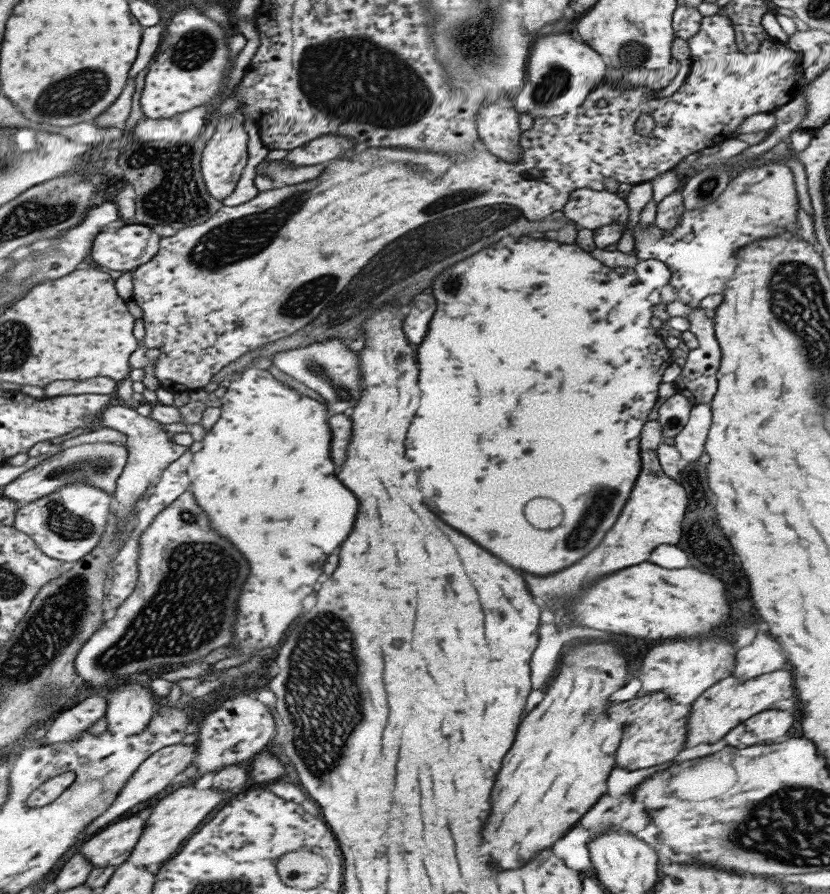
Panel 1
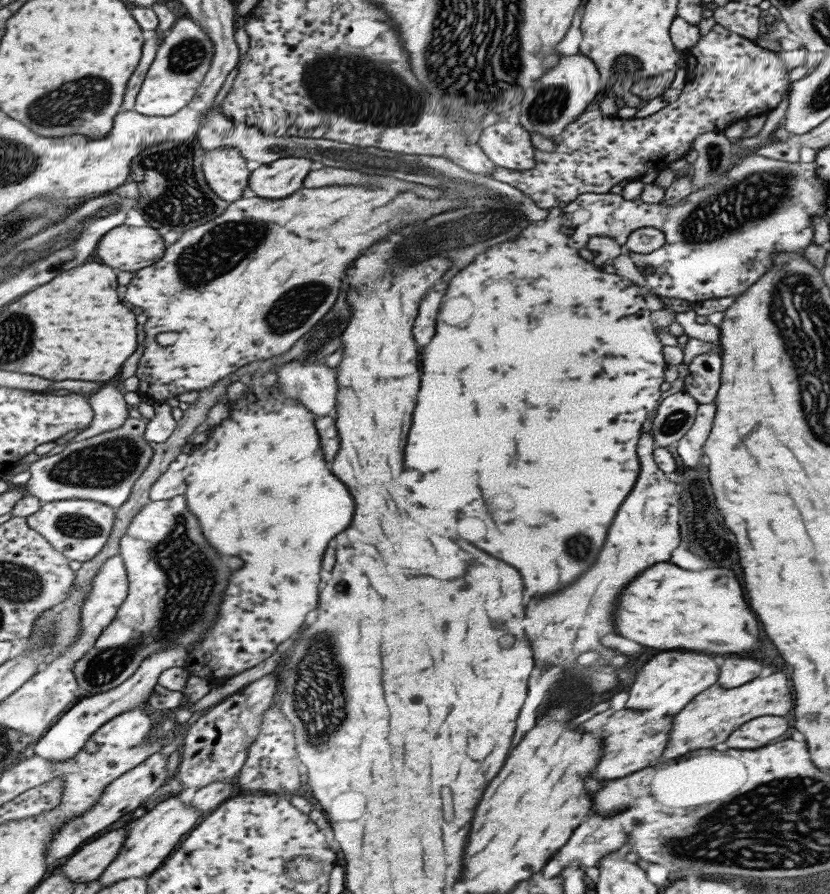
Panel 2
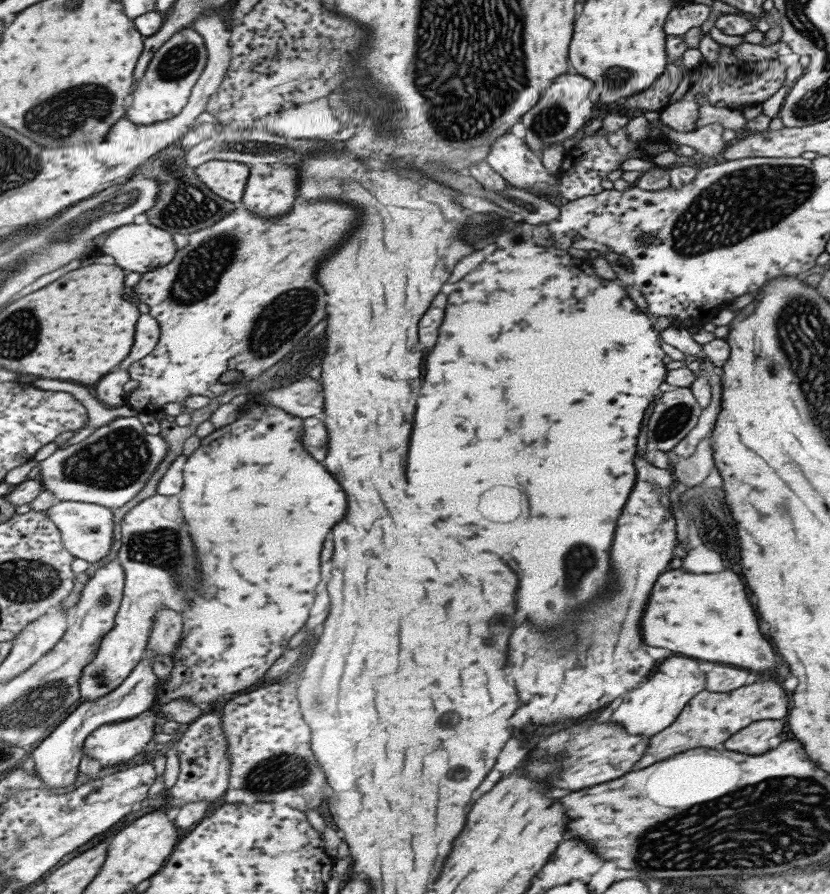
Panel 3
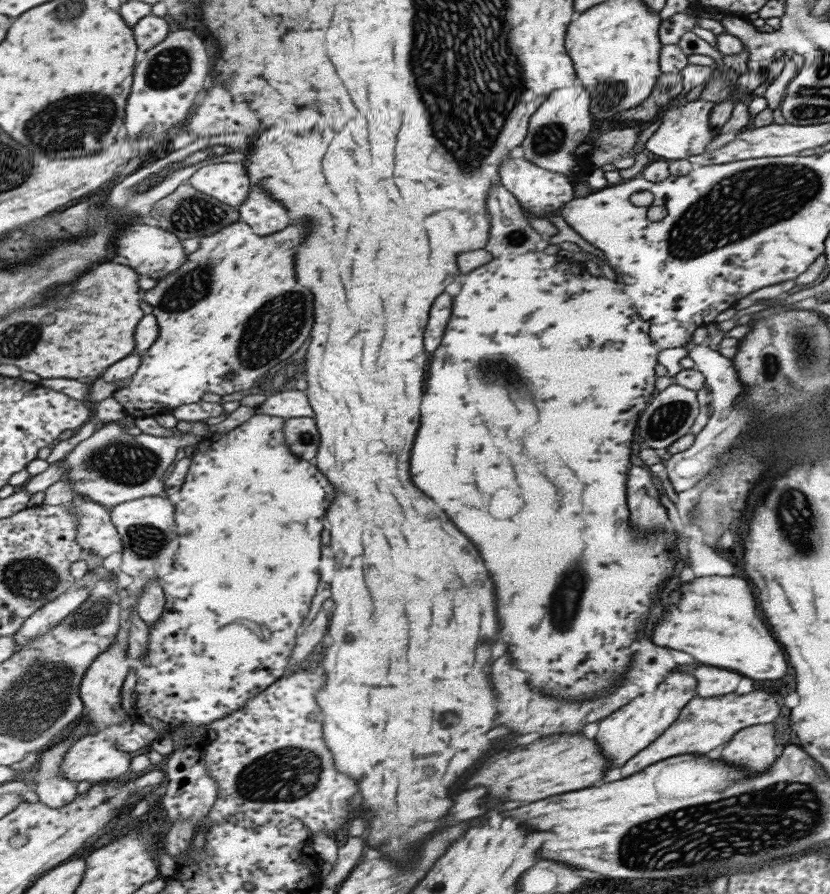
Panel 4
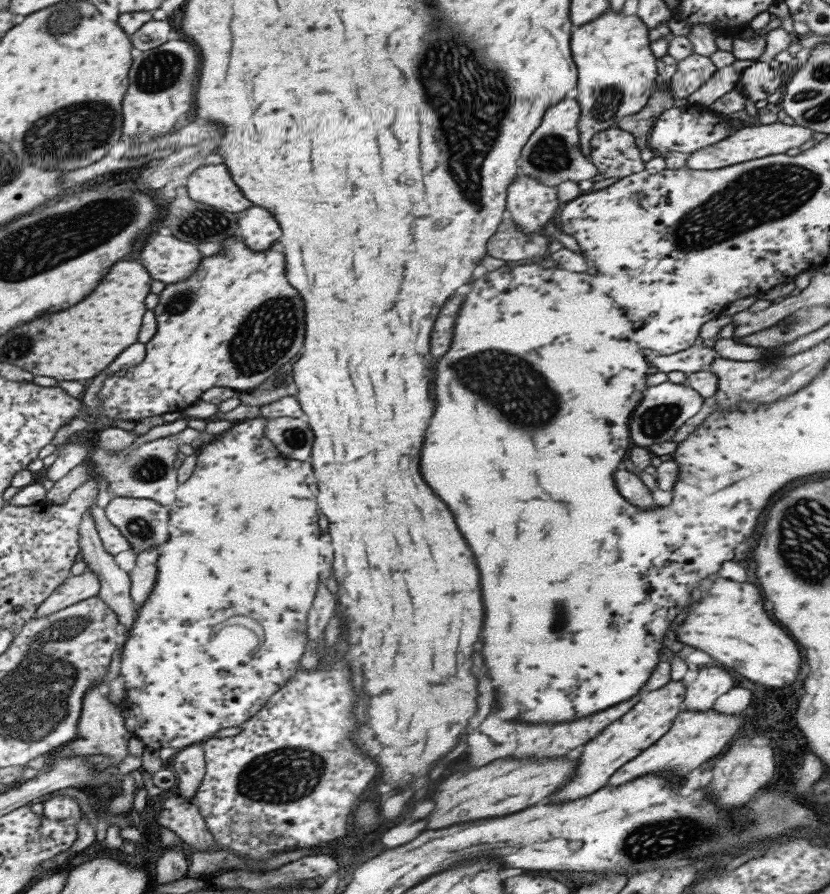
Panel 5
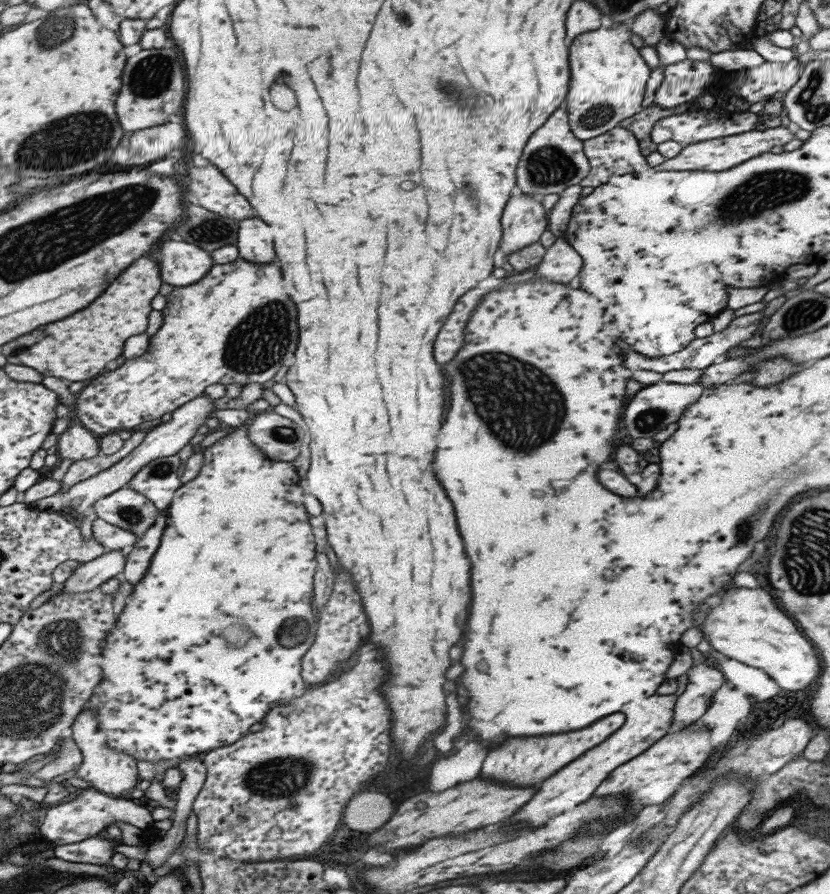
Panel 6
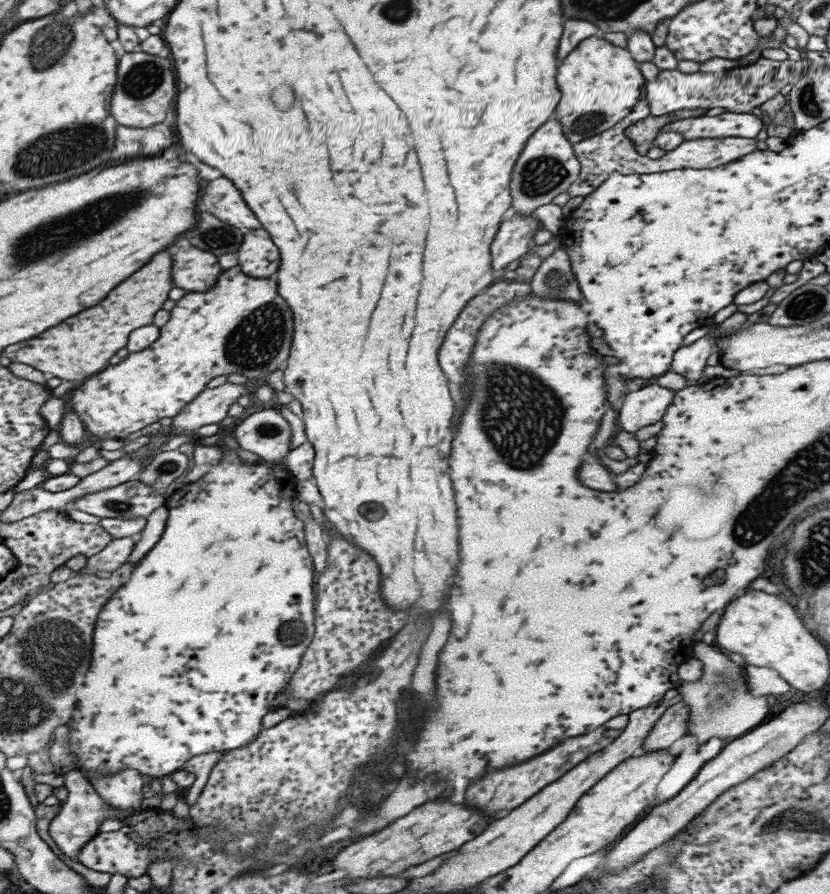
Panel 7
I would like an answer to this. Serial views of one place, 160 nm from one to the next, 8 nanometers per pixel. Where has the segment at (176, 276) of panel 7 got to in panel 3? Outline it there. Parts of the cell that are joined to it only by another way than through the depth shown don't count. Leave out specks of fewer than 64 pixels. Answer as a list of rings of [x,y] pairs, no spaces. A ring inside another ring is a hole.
[[[124,224],[110,230],[100,248],[102,254],[113,258],[117,266],[123,266],[123,270],[139,272],[143,274],[157,267],[165,266],[175,254],[175,245],[171,235],[165,230],[159,230],[151,224]]]

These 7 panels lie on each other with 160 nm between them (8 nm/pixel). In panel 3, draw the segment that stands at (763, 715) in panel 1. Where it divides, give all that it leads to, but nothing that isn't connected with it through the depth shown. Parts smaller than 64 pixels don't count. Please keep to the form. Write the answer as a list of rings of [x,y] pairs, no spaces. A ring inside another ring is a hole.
[[[783,720],[751,722],[722,742],[725,750],[733,753],[763,754],[769,750],[769,738],[781,732]]]

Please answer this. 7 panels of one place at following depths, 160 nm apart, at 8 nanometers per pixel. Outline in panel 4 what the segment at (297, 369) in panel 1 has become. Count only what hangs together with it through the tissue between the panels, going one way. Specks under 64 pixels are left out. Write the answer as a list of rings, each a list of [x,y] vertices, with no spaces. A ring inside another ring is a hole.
[[[285,390],[267,395],[265,400],[253,407],[254,414],[279,418],[313,418],[314,412],[307,402],[304,391]]]

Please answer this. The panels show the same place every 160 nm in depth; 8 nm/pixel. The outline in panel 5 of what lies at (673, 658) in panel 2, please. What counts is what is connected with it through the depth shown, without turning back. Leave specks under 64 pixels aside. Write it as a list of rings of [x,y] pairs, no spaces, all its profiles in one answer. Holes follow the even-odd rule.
[[[680,680],[669,681],[661,688],[646,691],[640,695],[640,699],[616,721],[603,728],[599,736],[595,736],[591,742],[583,746],[583,752],[579,756],[579,766],[575,772],[575,780],[567,782],[555,796],[557,802],[575,800],[581,796],[589,796],[591,792],[605,786],[609,776],[627,760],[635,758],[641,750],[645,750],[655,741],[658,741],[672,725],[674,718],[683,708],[683,699],[686,686]]]

